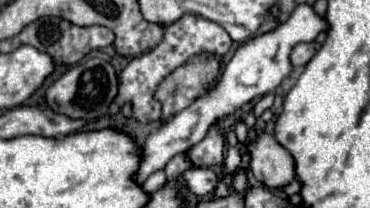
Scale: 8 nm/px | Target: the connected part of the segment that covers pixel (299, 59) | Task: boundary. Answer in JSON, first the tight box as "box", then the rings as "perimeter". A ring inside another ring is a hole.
{"box":[291,44,315,66],"perimeter":[[[297,44],[291,52],[291,64],[293,66],[305,66],[311,56],[315,54],[315,46],[313,44]]]}

